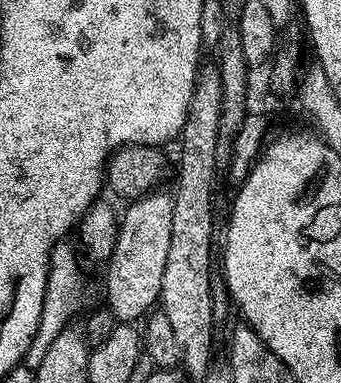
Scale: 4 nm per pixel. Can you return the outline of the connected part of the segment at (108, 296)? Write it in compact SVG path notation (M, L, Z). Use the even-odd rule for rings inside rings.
M152 191L137 200L130 200L119 217L117 238L113 244L113 253L107 259L105 269L104 304L121 323L137 323L158 304L163 287L163 267L167 267L167 251L171 247L171 215L173 198L167 192Z

